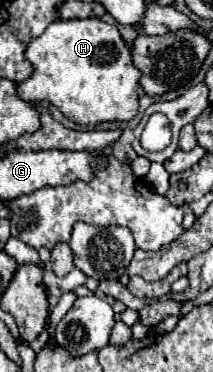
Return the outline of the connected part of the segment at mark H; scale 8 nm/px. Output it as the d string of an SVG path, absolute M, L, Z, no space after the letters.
M102 19L54 21L40 37L32 39L26 57L34 65L34 73L18 83L22 99L50 101L78 125L130 121L138 113L142 73L134 67L130 47L114 25Z

